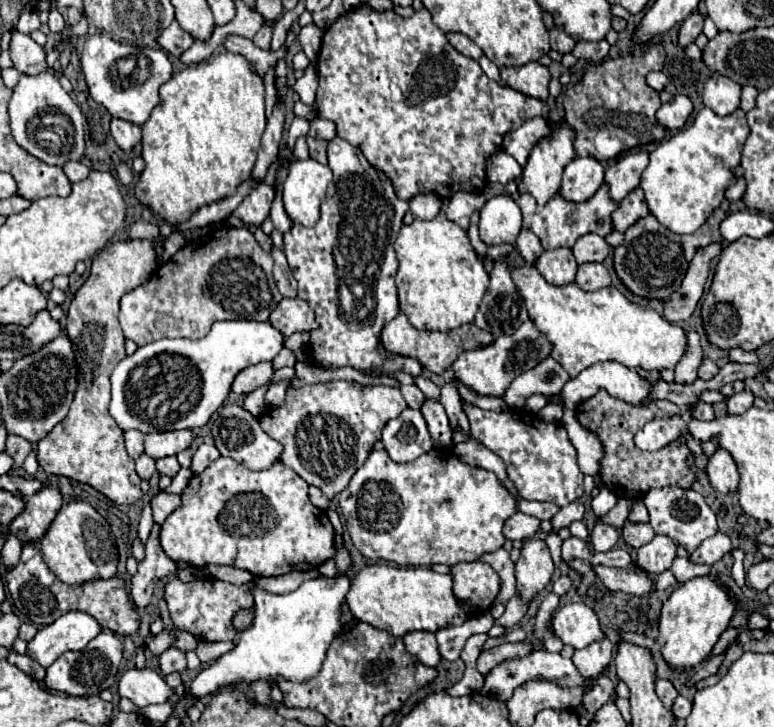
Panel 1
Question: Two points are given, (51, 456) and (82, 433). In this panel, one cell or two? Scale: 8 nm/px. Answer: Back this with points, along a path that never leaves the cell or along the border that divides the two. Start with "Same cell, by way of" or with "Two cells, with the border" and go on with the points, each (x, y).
Same cell, by way of (69, 448)

